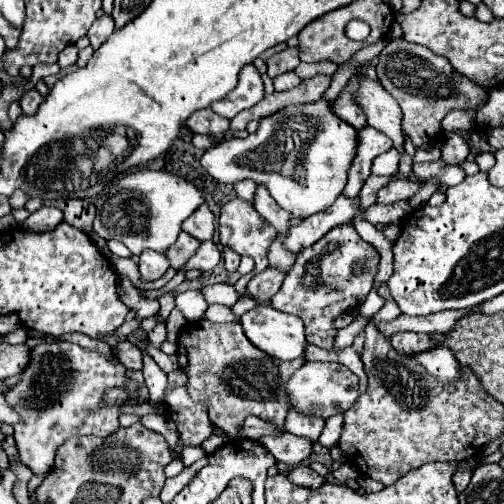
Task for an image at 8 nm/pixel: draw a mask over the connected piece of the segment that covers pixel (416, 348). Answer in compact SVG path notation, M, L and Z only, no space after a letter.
M398 332L398 334L392 334L390 344L394 344L394 348L398 352L404 352L404 354L424 352L424 350L428 350L428 348L434 346L432 340L430 340L430 336L416 334L416 332Z

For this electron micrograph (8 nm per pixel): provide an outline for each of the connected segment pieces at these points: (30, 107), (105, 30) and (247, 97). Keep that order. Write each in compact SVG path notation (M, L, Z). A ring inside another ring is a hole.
M32 88L32 90L24 92L24 94L22 94L22 98L20 98L22 112L24 112L24 114L34 114L34 112L36 112L36 108L38 108L38 104L40 104L42 100L44 100L44 98L42 98L42 94L40 94L36 88Z
M102 16L102 18L96 18L92 28L88 30L88 38L90 38L90 44L92 48L100 48L100 44L114 32L114 20L112 16Z
M248 64L242 70L242 76L238 80L238 88L234 88L234 92L230 92L230 96L226 96L226 100L214 102L210 108L218 116L224 116L224 118L232 120L238 112L256 106L262 98L264 98L262 78L260 78L258 70L252 64Z

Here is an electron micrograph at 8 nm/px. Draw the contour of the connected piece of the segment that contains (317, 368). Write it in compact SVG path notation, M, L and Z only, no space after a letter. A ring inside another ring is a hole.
M306 362L288 380L290 406L302 414L318 414L324 420L332 414L346 412L358 400L358 376L342 364L336 362Z

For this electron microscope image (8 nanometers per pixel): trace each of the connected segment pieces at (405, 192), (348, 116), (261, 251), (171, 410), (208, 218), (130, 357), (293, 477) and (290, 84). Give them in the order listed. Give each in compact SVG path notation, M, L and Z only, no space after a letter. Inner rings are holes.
M394 178L388 186L384 186L378 192L378 202L380 204L392 204L398 200L408 200L414 194L418 194L418 190L422 188L422 180L410 180L410 178Z
M354 74L354 78L350 78L350 84L346 84L346 88L338 94L338 98L334 100L334 104L332 104L332 112L340 118L340 120L344 120L344 122L348 122L350 126L354 126L356 130L362 130L362 128L366 128L368 124L366 124L366 116L362 114L362 108L356 104L356 92L358 92L358 88L360 88L360 76L358 74Z
M234 198L234 200L230 200L230 202L226 202L222 206L222 214L220 214L218 222L220 222L220 242L224 246L230 246L236 252L240 252L240 256L252 256L254 262L256 262L254 270L250 274L246 274L246 276L240 276L240 280L236 282L236 290L242 296L248 296L246 294L246 284L250 282L250 278L254 278L256 274L260 274L260 272L264 272L268 268L266 252L268 252L270 244L276 240L278 232L274 232L274 226L270 226L270 224L266 224L266 220L262 220L262 216L254 210L254 206L250 202L244 202L240 198Z
M172 386L166 394L168 418L176 424L182 444L202 444L214 432L204 402L194 402L186 386Z
M208 204L198 206L196 212L190 214L190 216L184 220L182 230L188 232L190 236L198 238L200 242L212 240L212 234L214 234L214 214L212 214L212 210L208 208Z
M118 344L112 348L112 352L118 356L118 360L124 362L128 370L142 370L142 352L136 344Z
M298 464L296 468L292 468L288 478L290 478L290 482L294 482L298 486L306 486L306 488L318 488L324 482L322 476L318 472L314 472L308 464Z
M286 72L286 74L280 74L274 78L274 88L276 92L284 92L284 90L292 90L300 84L300 78L294 74L294 72Z

